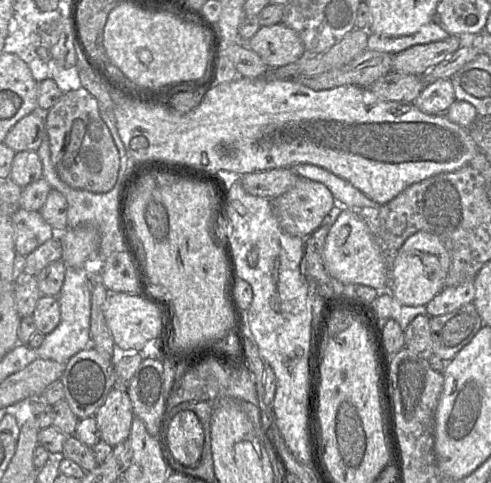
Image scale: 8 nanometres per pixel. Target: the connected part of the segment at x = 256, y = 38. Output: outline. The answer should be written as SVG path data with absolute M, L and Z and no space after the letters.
M283 23L262 26L245 44L255 51L269 68L279 68L295 63L306 53L304 44L296 31Z

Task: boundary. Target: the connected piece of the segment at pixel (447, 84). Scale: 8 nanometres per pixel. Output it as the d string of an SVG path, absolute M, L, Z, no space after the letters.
M447 78L425 84L413 104L425 114L437 115L445 113L455 100L453 84Z

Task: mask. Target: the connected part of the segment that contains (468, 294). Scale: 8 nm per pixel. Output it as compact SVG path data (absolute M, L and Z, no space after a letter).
M467 281L454 287L444 287L426 305L427 315L437 317L450 313L465 304L473 303L474 297L474 281Z

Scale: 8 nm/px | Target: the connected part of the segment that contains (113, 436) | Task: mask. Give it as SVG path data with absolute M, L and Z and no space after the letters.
M112 388L94 415L101 440L114 447L128 439L134 416L127 391Z

